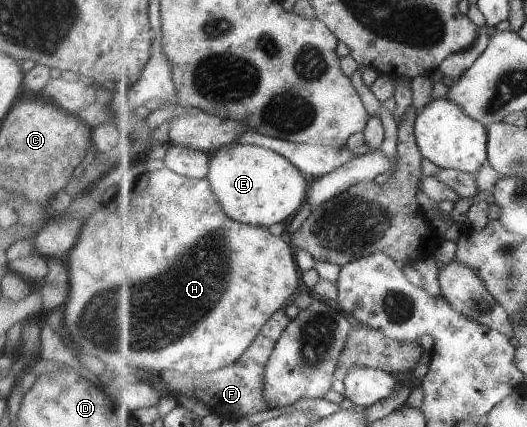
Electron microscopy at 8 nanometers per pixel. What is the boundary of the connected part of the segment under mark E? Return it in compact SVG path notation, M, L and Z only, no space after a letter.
M237 142L225 145L211 155L209 174L206 176L223 212L228 217L243 224L266 226L267 228L275 223L283 223L283 220L289 221L298 216L308 195L307 179L305 178L306 175L301 172L301 169L298 169L287 157L283 157L278 152L256 144L238 144Z

